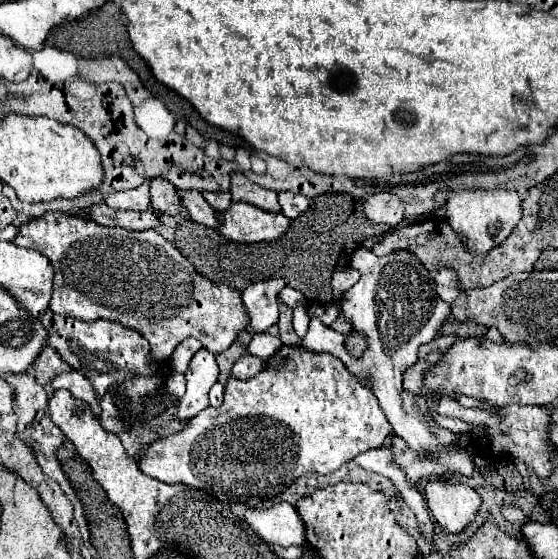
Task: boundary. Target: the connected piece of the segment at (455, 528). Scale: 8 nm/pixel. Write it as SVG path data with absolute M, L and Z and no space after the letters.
M431 482L425 486L429 510L437 524L451 536L461 534L477 516L483 498L465 484Z

